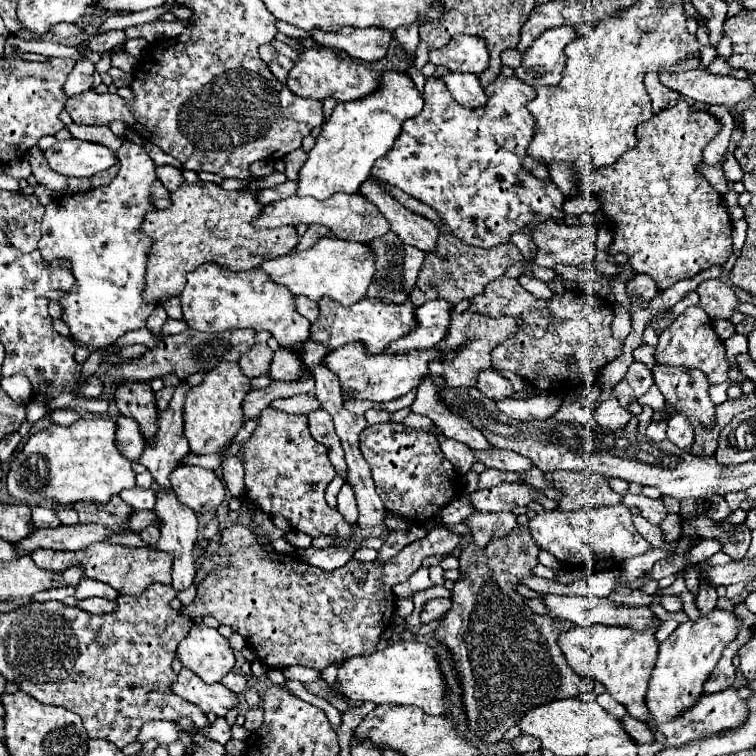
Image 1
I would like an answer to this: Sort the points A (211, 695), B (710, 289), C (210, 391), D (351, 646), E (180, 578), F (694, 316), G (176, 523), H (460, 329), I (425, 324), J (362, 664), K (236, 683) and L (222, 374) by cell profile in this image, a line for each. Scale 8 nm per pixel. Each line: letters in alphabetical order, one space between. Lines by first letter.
A
B
C L
D
E G
F
H
I
J
K

